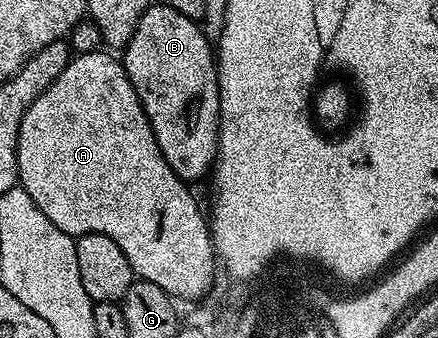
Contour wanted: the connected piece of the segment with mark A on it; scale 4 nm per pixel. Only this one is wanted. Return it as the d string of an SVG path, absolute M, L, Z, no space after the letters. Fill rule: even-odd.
M106 50L96 52L79 52L71 59L70 65L28 106L24 118L20 122L20 134L18 135L18 179L20 186L28 190L32 202L44 210L44 214L60 230L64 230L72 237L83 236L91 232L92 234L104 234L124 250L128 262L132 266L135 277L156 282L168 293L169 296L186 300L201 301L213 286L214 265L216 263L216 253L214 251L214 241L210 235L210 225L207 217L198 209L198 200L190 193L191 185L187 181L181 180L180 177L164 162L164 154L160 154L160 146L156 142L156 134L152 134L152 126L144 114L144 110L138 101L136 90L128 78L125 66L122 65L121 59L117 55L111 54Z

